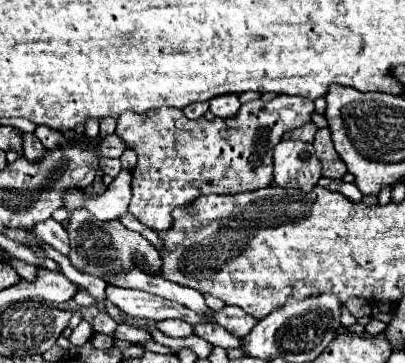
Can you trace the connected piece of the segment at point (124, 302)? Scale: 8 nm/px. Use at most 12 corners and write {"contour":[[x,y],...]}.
{"contour":[[108,285],[106,299],[130,317],[214,321],[186,305]]}

